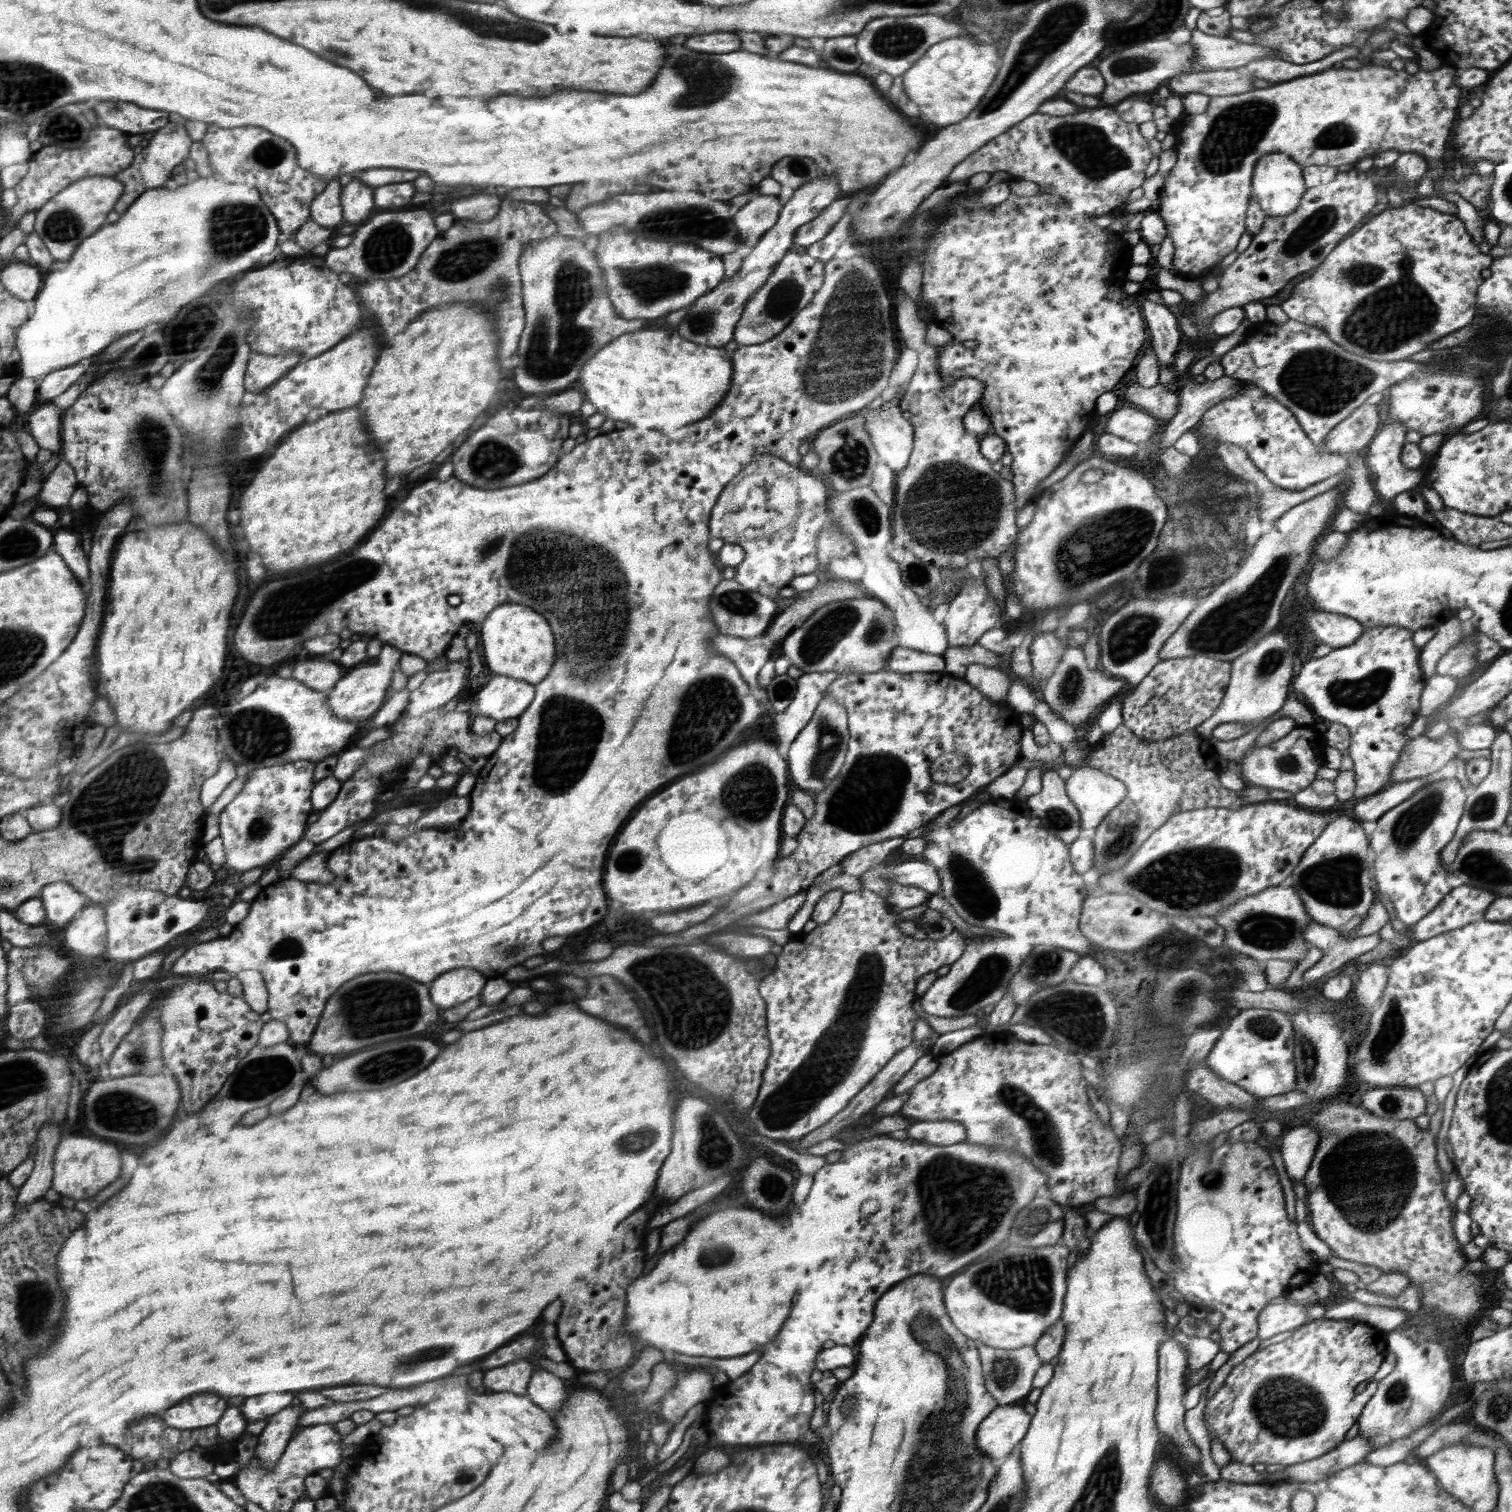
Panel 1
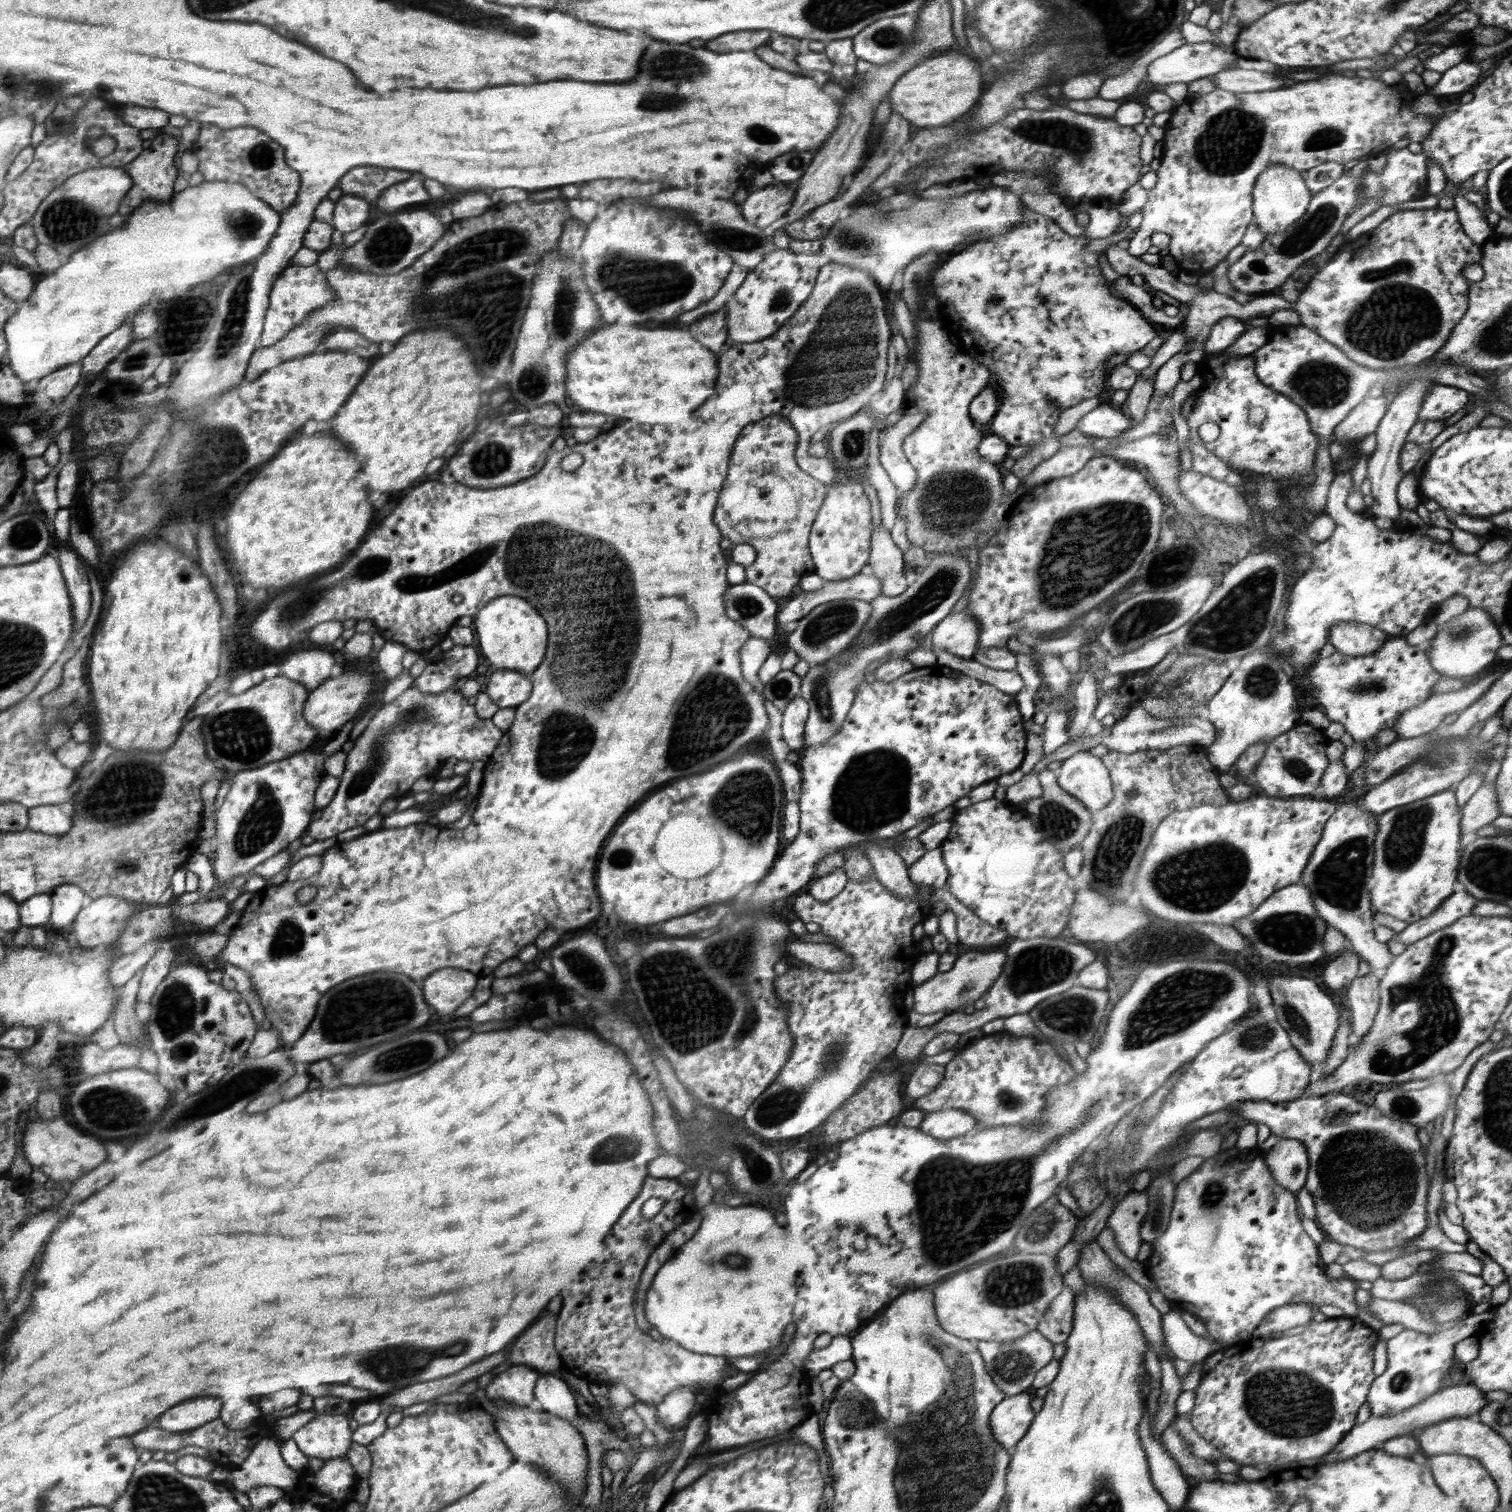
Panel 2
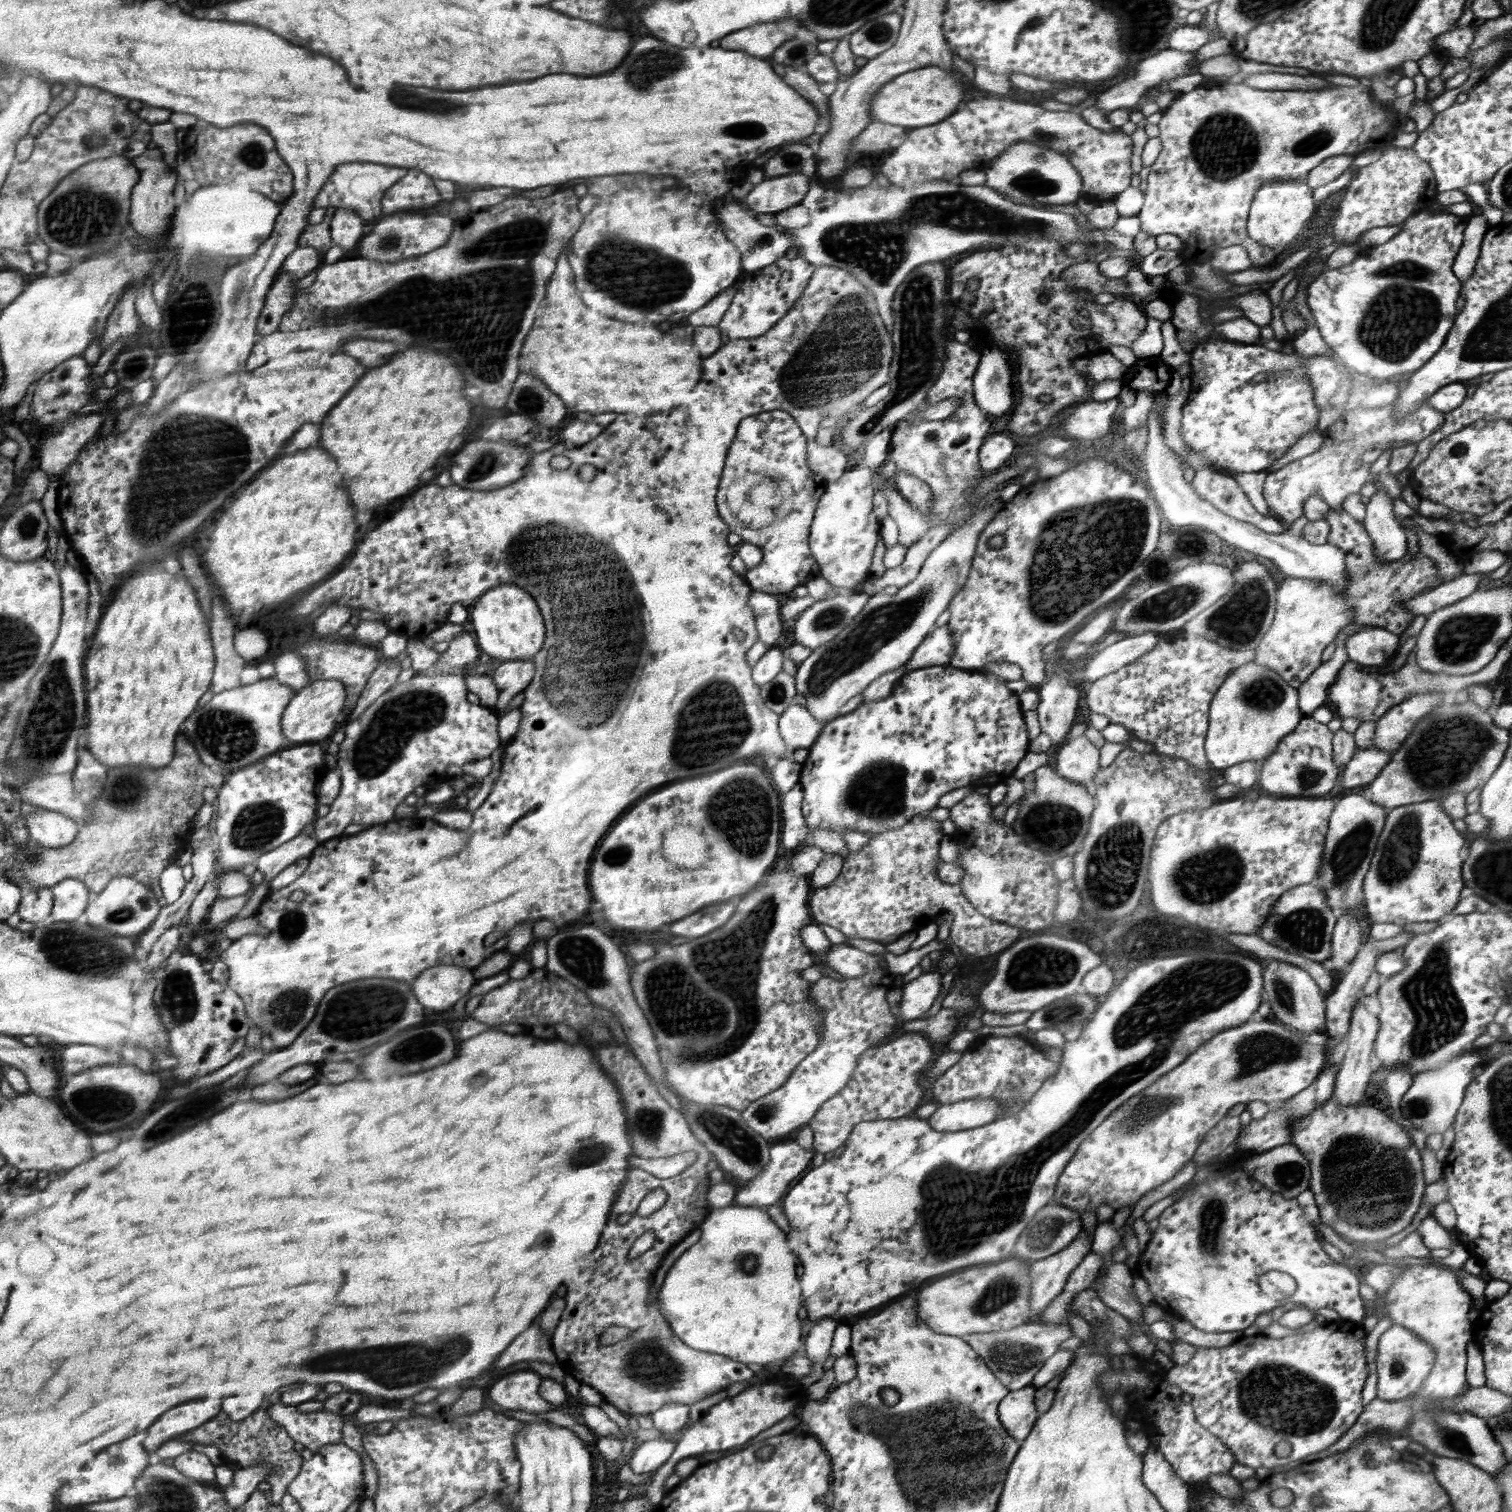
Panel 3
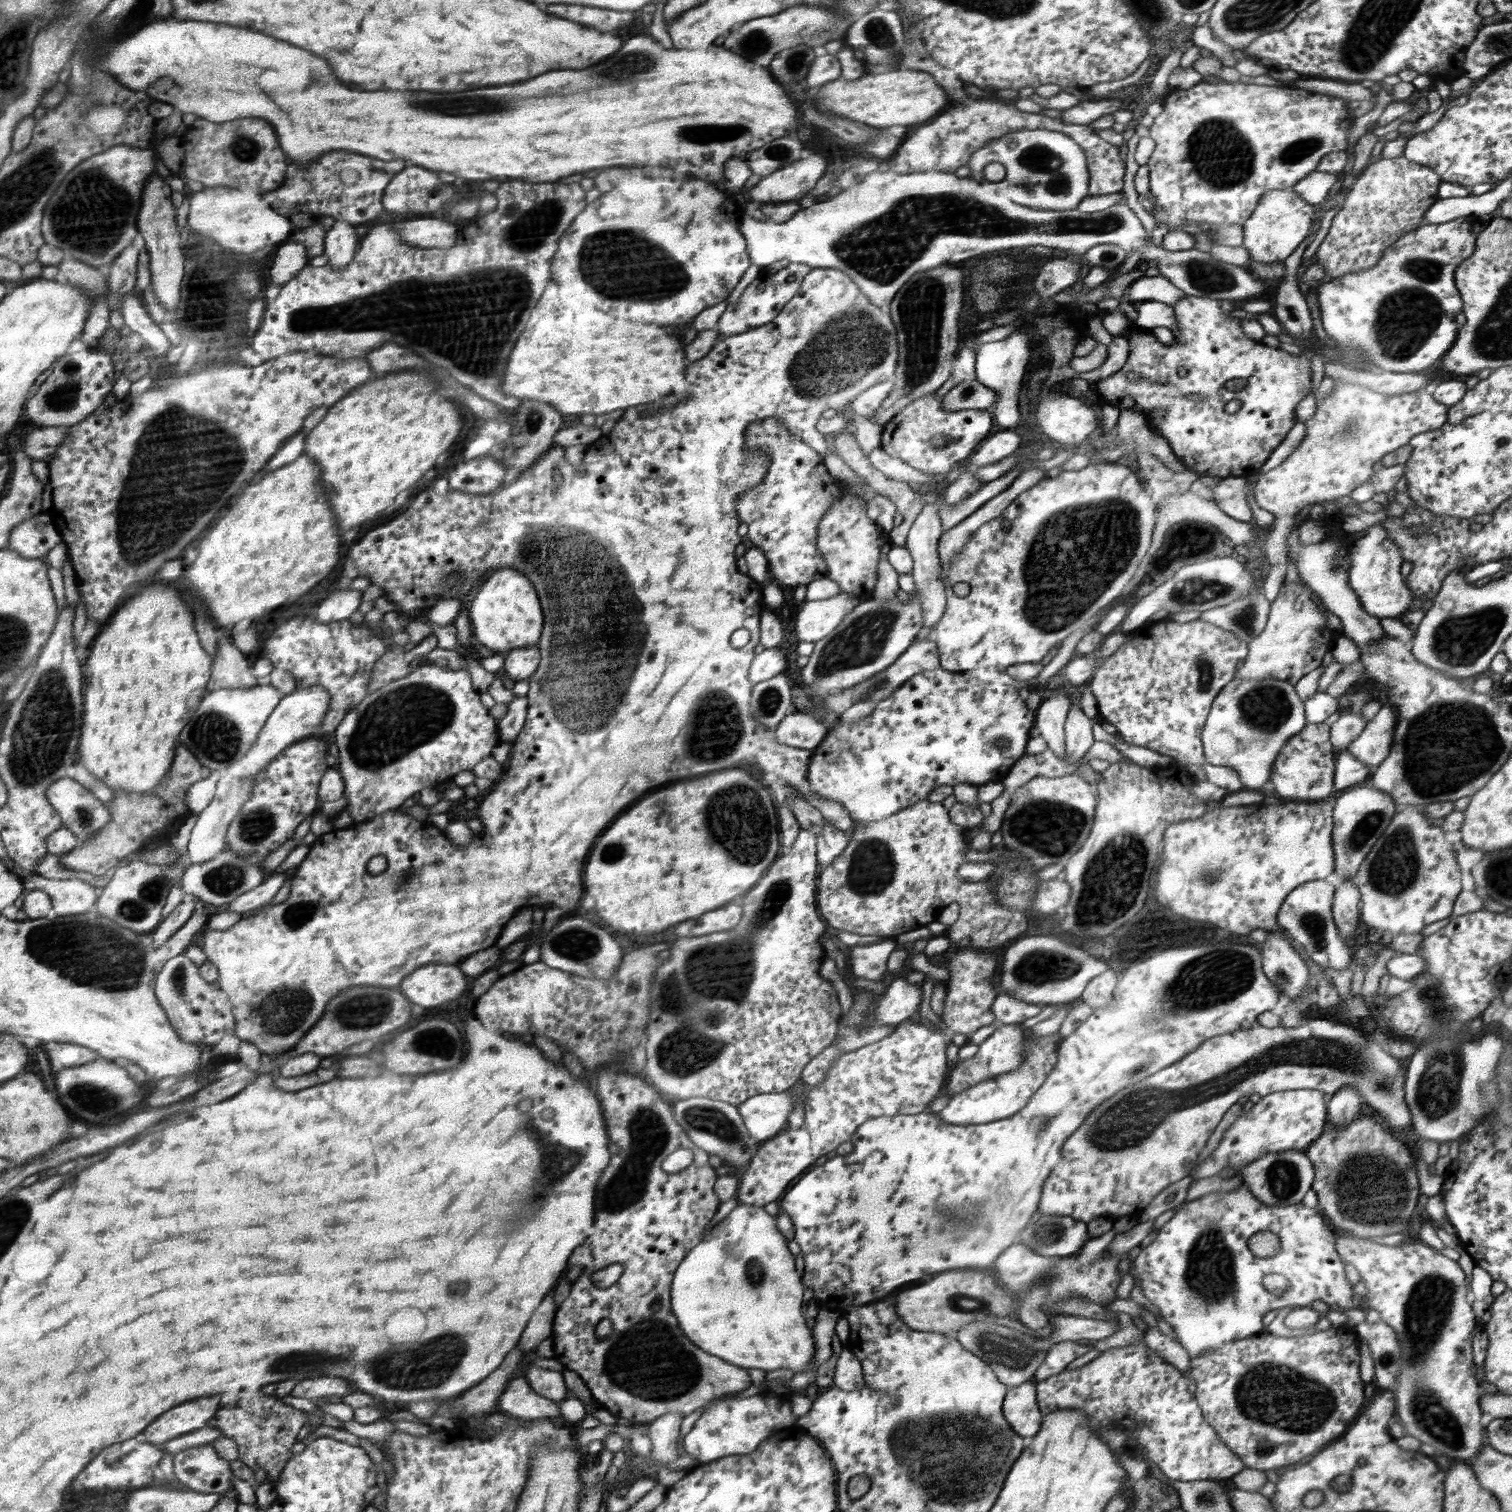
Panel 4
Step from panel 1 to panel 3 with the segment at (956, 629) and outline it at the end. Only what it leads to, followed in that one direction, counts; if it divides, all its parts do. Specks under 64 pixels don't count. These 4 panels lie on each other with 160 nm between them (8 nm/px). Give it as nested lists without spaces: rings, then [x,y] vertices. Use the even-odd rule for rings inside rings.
[[[940,626],[930,633],[914,651],[910,661],[903,666],[905,670],[903,674],[933,665],[947,665],[954,655],[954,649],[953,636],[949,626]]]

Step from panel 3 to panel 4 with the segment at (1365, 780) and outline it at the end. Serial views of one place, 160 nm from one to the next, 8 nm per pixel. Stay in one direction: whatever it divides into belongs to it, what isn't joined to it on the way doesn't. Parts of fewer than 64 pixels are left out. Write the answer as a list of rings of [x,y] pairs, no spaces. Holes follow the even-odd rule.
[[[1341,751],[1335,759],[1334,784],[1335,791],[1350,788],[1354,784],[1360,784],[1370,779],[1372,770],[1367,764],[1359,761],[1351,752]]]

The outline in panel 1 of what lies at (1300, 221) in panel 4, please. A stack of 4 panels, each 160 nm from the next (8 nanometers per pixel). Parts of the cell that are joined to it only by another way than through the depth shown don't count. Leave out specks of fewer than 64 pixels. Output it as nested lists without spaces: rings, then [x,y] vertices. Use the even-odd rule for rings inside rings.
[[[1284,153],[1265,154],[1264,157],[1256,161],[1255,165],[1251,187],[1262,210],[1267,212],[1268,217],[1285,217],[1292,213],[1307,189],[1302,166]]]

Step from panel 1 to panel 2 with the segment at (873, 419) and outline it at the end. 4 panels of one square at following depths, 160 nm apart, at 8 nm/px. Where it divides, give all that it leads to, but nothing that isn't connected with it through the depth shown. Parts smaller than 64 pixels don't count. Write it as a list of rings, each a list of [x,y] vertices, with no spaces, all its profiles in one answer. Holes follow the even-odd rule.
[[[923,412],[902,415],[900,420],[885,430],[885,437],[880,442],[881,465],[901,495],[912,490],[917,481],[916,469],[906,458],[902,445],[904,439],[914,432],[926,417],[927,414]]]

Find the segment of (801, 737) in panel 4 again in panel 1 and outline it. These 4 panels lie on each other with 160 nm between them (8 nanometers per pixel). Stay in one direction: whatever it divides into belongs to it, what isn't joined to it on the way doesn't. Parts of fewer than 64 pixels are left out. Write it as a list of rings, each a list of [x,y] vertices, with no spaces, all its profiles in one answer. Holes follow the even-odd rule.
[[[836,671],[806,672],[797,680],[797,691],[784,712],[773,718],[778,746],[784,752],[812,718],[828,686],[839,678]]]

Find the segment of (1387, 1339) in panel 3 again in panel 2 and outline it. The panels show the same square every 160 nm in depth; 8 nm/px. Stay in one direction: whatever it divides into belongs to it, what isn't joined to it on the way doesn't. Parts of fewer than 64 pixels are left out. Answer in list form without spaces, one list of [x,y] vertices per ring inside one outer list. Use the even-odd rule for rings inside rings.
[[[1492,1307],[1481,1314],[1473,1312],[1461,1321],[1442,1327],[1436,1334],[1422,1334],[1404,1328],[1400,1334],[1387,1340],[1388,1365],[1384,1373],[1373,1380],[1367,1394],[1371,1414],[1374,1416],[1400,1414],[1442,1389],[1443,1378],[1453,1365],[1455,1344],[1475,1336],[1482,1324],[1492,1320],[1494,1315]]]

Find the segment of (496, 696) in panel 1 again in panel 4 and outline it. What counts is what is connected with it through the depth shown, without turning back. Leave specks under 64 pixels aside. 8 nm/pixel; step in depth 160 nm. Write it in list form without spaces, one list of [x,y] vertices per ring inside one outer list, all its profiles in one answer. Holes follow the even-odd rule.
[[[537,645],[525,646],[507,653],[501,670],[502,675],[514,683],[533,676],[541,662],[541,648]]]

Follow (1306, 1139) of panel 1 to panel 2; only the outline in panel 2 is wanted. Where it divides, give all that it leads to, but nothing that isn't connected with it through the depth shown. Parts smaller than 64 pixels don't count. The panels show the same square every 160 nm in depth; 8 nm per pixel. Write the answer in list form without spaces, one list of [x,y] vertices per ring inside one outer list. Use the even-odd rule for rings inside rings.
[[[1279,1139],[1265,1152],[1265,1163],[1273,1179],[1286,1190],[1298,1193],[1305,1187],[1309,1158],[1307,1148],[1299,1140]]]

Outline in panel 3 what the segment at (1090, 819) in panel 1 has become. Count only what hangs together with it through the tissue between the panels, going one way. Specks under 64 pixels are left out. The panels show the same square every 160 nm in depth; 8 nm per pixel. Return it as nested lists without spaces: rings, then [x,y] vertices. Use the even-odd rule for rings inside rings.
[[[1081,735],[1065,741],[1056,756],[1054,769],[1064,778],[1087,786],[1101,769],[1099,762],[1099,748]]]

